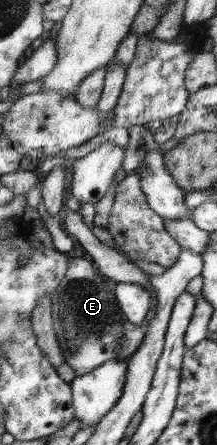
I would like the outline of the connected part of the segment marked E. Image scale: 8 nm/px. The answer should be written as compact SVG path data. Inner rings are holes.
M72 256L65 276L52 293L53 328L64 362L77 375L87 374L108 360L127 360L144 339L145 328L129 322L119 310L113 291L108 289L112 286L116 286L113 280L99 274L90 257Z

